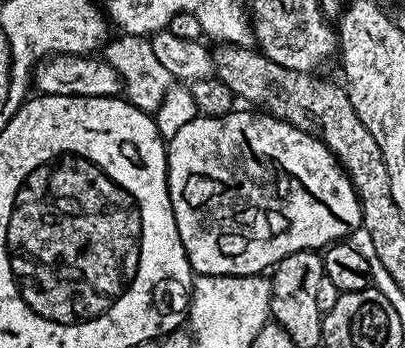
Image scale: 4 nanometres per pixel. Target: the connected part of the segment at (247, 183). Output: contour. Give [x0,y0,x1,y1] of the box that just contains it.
[166,107,362,277]

